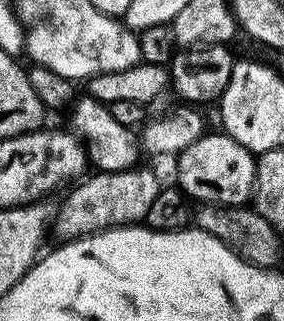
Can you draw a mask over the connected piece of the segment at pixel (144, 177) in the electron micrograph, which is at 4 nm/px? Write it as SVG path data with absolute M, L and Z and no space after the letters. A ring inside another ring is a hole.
M124 168L94 171L94 176L86 175L80 183L73 186L78 188L68 189L70 192L66 194L57 217L54 220L52 217L51 220L51 230L53 226L58 241L81 240L84 236L96 236L111 228L137 226L144 221L147 210L151 210L151 202L155 202L162 190L162 181L157 181L156 174L145 168Z

